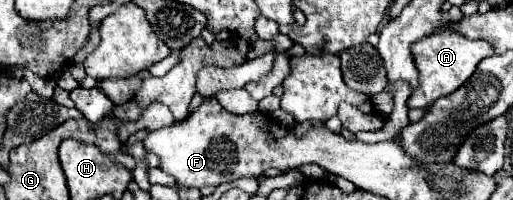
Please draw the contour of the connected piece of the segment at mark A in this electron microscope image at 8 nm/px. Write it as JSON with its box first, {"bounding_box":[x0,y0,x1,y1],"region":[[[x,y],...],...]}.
{"bounding_box":[408,30,494,108],"region":[[[440,30],[414,42],[412,56],[420,72],[418,74],[420,86],[408,98],[408,108],[428,108],[440,96],[448,96],[450,92],[458,90],[472,76],[478,62],[490,54],[494,54],[494,50],[486,40],[470,40],[454,30]]]}

